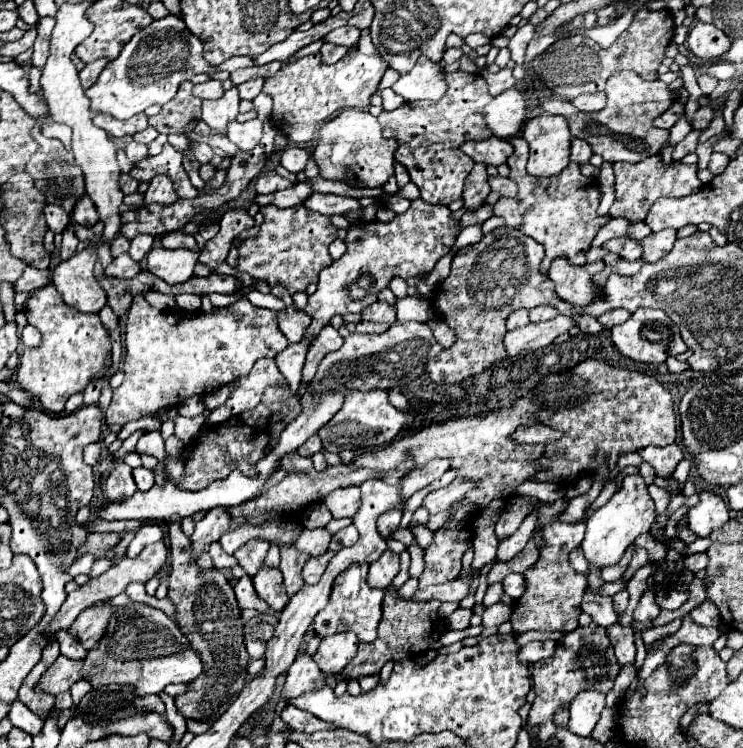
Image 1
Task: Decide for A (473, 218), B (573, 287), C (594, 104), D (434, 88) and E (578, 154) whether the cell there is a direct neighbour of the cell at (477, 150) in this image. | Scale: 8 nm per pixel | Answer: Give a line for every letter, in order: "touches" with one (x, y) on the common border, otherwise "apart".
A: apart
B: apart
C: apart
D: apart
E: apart

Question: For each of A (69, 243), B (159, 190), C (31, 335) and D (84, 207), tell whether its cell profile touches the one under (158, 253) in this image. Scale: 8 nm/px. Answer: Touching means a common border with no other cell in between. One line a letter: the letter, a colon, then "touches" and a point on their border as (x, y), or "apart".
A: apart
B: apart
C: apart
D: apart

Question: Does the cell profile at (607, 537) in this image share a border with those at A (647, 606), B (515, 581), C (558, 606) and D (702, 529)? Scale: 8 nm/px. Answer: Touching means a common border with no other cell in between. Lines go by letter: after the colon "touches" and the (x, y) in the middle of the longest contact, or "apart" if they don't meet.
A: apart
B: apart
C: touches (583, 534)
D: apart

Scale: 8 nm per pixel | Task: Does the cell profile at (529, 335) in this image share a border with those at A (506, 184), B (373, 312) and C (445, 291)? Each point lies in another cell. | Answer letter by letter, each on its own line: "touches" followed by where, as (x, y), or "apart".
A: apart
B: apart
C: touches (503, 343)

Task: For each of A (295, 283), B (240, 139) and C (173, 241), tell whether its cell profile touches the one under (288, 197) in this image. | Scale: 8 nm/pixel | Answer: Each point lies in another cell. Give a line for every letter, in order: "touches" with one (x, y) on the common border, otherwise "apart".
A: touches (280, 207)
B: apart
C: apart

